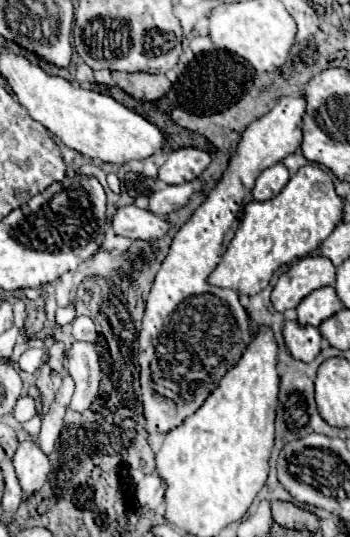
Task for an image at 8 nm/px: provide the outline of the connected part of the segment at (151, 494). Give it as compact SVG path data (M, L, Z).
M157 472L147 474L139 484L137 484L137 502L139 506L149 506L153 511L163 516L166 509L165 504L165 480L157 476Z

